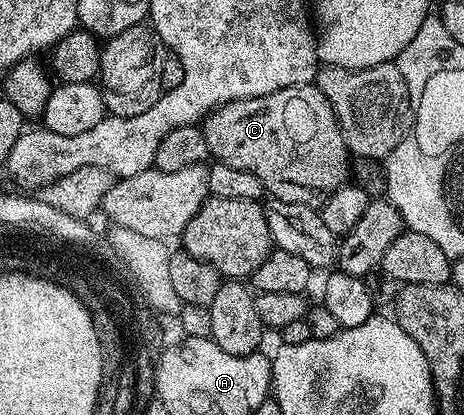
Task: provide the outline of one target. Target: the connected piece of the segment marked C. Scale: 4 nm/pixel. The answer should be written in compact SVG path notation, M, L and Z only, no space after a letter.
M316 84L293 86L264 96L229 102L210 111L200 129L207 151L217 161L237 170L252 172L270 198L278 198L282 202L305 202L318 208L328 195L336 192L336 188L347 185L352 155L346 147L330 101Z

